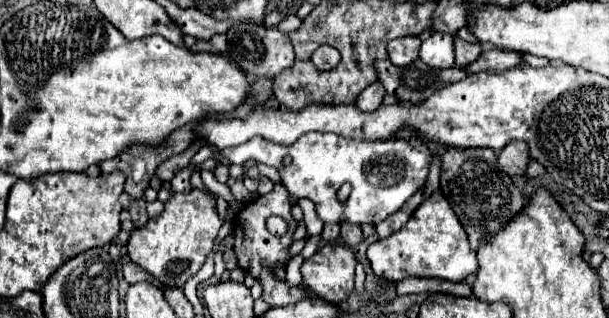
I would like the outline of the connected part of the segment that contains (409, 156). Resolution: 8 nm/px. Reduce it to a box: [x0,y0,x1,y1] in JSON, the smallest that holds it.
[221,133,431,225]

